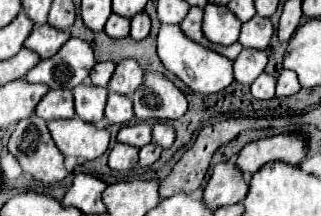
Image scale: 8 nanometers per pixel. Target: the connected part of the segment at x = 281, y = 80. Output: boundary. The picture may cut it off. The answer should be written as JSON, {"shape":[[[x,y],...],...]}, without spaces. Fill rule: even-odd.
{"shape":[[[282,70],[278,76],[278,86],[276,86],[276,96],[292,96],[300,90],[300,82],[298,82],[298,74],[294,74],[292,70]]]}

